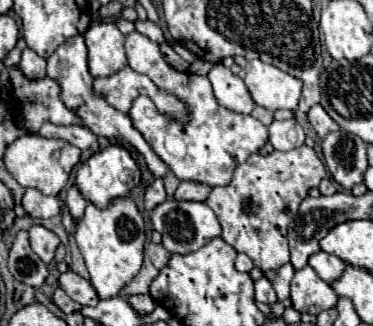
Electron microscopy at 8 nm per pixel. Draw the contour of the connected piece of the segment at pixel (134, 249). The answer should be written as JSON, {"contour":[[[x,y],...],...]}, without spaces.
{"contour":[[[116,197],[106,209],[98,209],[94,203],[86,205],[84,217],[76,225],[76,243],[86,261],[90,281],[100,295],[100,299],[108,299],[118,295],[118,291],[132,281],[132,277],[142,267],[142,253],[146,243],[144,217],[136,207],[132,197]]]}

